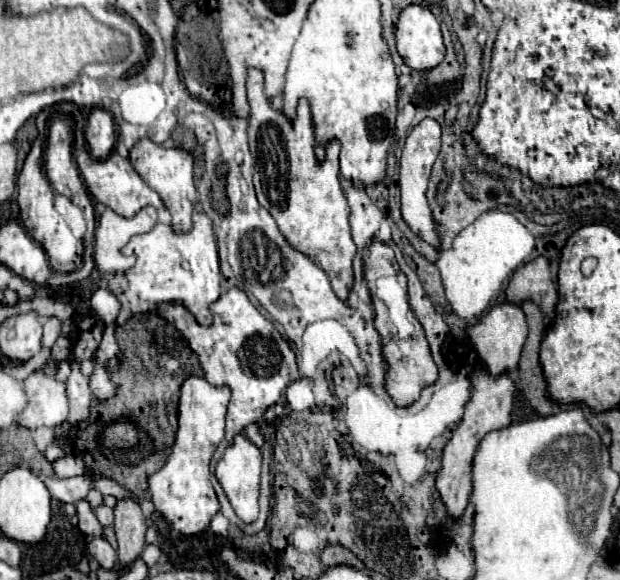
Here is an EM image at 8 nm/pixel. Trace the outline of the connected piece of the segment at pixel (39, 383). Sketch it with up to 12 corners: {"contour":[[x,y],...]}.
{"contour":[[43,371],[25,379],[19,425],[37,429],[67,421],[63,381]]}

